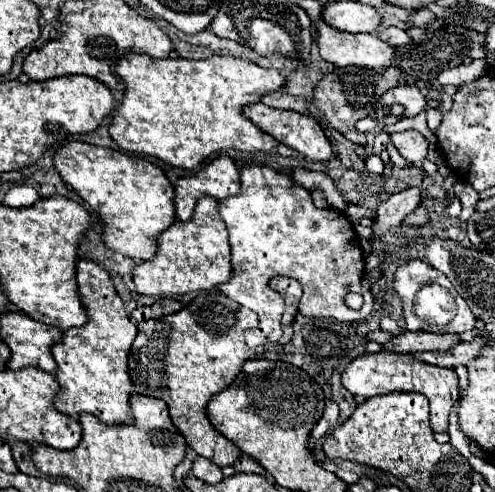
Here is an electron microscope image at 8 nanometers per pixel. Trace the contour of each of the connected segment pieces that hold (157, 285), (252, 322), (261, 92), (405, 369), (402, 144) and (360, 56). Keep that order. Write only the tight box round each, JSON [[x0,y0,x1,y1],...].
[[133,196,233,298],[129,290,261,468],[109,52,299,170],[341,352,459,432],[391,130,429,164],[317,22,395,70]]

